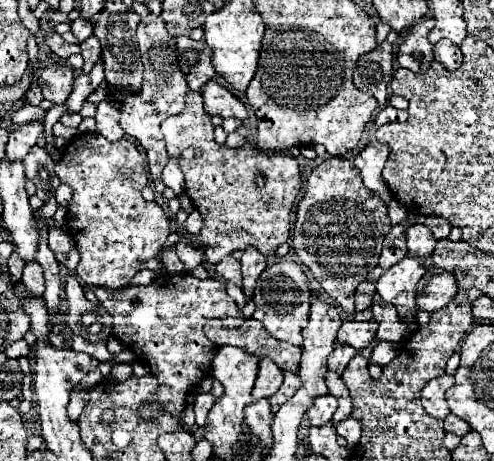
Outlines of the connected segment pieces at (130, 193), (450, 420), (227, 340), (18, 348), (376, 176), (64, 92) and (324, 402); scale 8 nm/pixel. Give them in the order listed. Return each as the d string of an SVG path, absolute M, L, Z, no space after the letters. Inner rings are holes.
M81 134L63 150L61 162L55 164L55 174L63 184L73 188L73 202L67 212L69 234L79 246L81 262L75 274L89 286L105 286L111 290L129 286L131 278L139 272L139 264L147 258L157 256L159 248L165 244L171 234L169 218L161 206L155 202L147 202L141 196L141 190L147 186L147 170L141 152L127 138L119 142L109 142L101 134Z
M449 414L445 420L445 432L451 432L451 434L457 434L459 438L461 436L465 436L471 428L469 428L469 424L465 422L465 420L461 420L461 418L457 418L455 414Z
M253 318L243 322L239 328L215 328L213 320L209 320L205 324L205 336L215 346L223 346L223 344L239 346L239 348L255 354L257 358L273 360L281 370L289 370L289 372L297 374L299 360L301 360L301 348L273 338L263 328L263 324Z
M27 340L13 342L13 344L5 350L5 354L7 354L9 358L27 358L27 356L29 356L29 352L31 352L31 346L27 344Z
M371 140L363 152L359 152L355 156L355 166L359 168L361 172L361 178L363 178L363 184L373 190L373 192L379 192L381 198L393 198L391 192L389 192L389 186L385 184L383 176L381 176L381 170L385 166L389 158L389 146L383 146L381 142L377 140Z
M51 64L39 74L37 82L45 100L53 104L65 104L73 86L73 70L67 64Z
M331 394L319 396L315 404L307 410L307 420L311 426L321 426L325 422L331 422L335 410L337 410L337 400Z

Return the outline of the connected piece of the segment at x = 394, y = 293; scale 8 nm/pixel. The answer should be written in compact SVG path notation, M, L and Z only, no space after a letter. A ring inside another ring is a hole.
M407 256L379 278L377 292L385 302L397 306L401 312L413 312L417 284L425 274L425 266L417 258Z

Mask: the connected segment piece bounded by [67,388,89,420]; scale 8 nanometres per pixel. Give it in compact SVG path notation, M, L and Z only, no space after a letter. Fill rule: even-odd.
M79 388L79 390L73 390L71 394L71 402L69 402L69 418L77 420L81 416L81 410L85 406L85 394L87 394L89 388Z

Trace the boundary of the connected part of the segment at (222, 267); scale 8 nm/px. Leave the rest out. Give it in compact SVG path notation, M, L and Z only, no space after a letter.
M225 256L221 262L217 262L215 270L227 282L235 282L237 286L241 286L241 266L239 266L239 262L233 256Z

